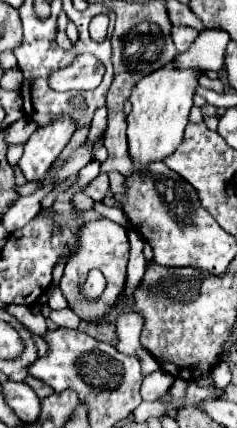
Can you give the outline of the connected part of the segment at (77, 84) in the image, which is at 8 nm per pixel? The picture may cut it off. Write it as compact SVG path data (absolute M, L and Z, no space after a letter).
M79 54L65 68L59 68L49 74L49 86L57 92L67 90L93 90L103 80L103 64L91 54Z

